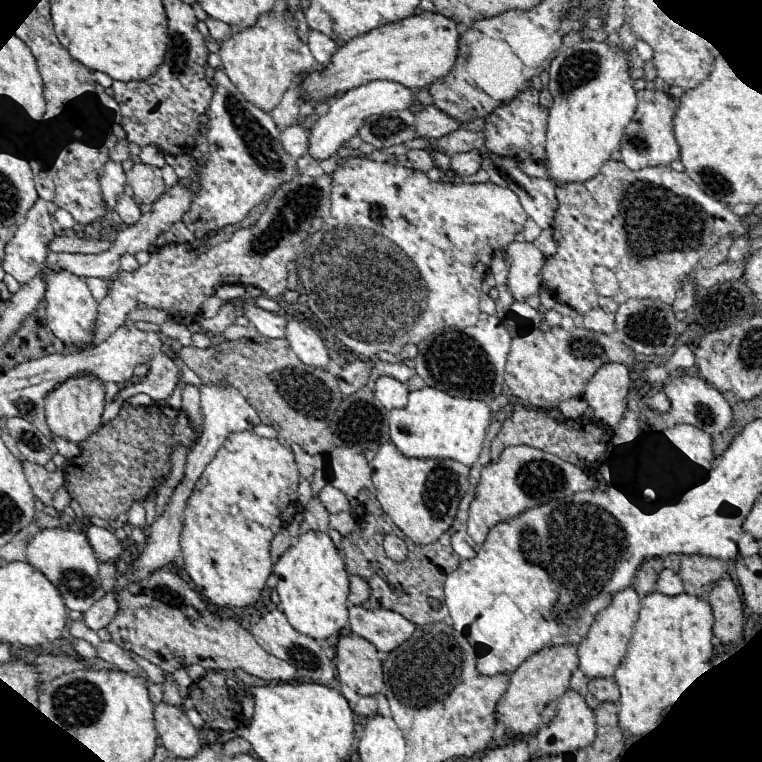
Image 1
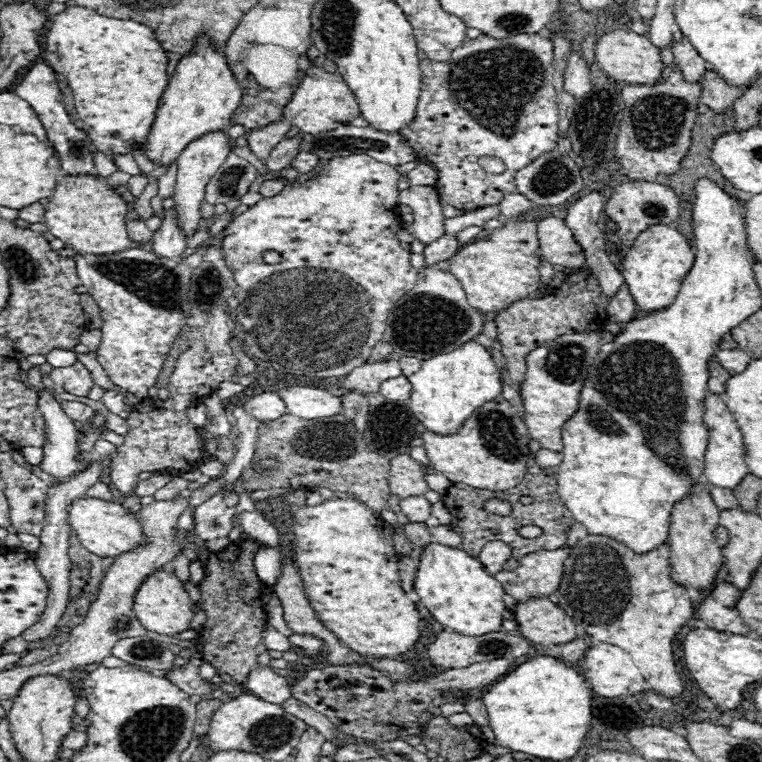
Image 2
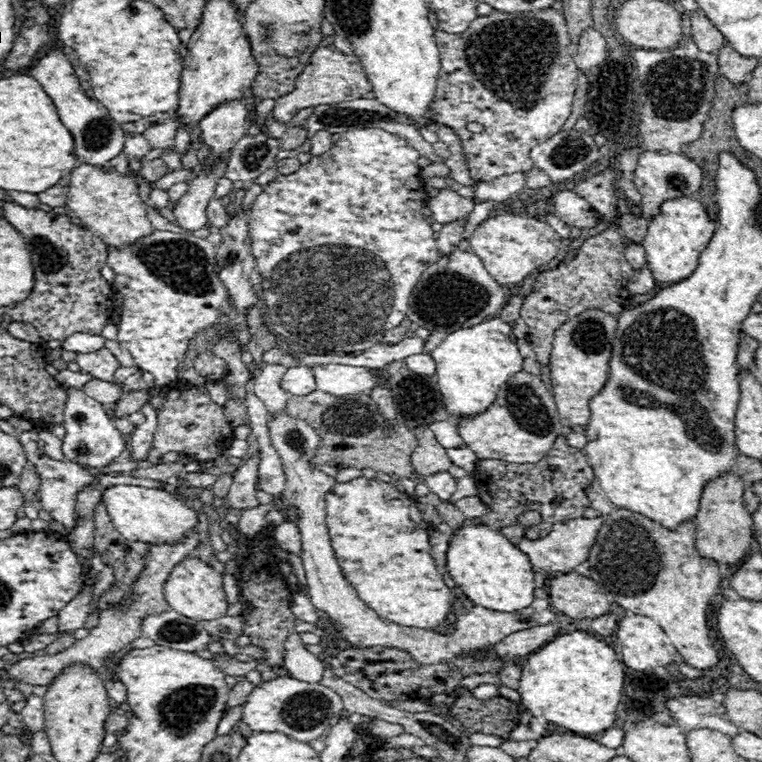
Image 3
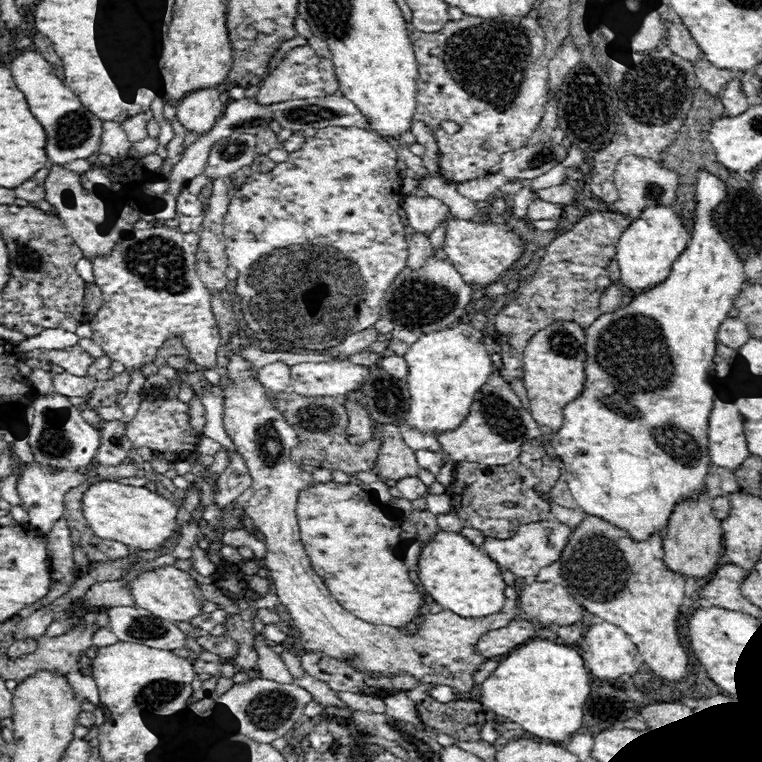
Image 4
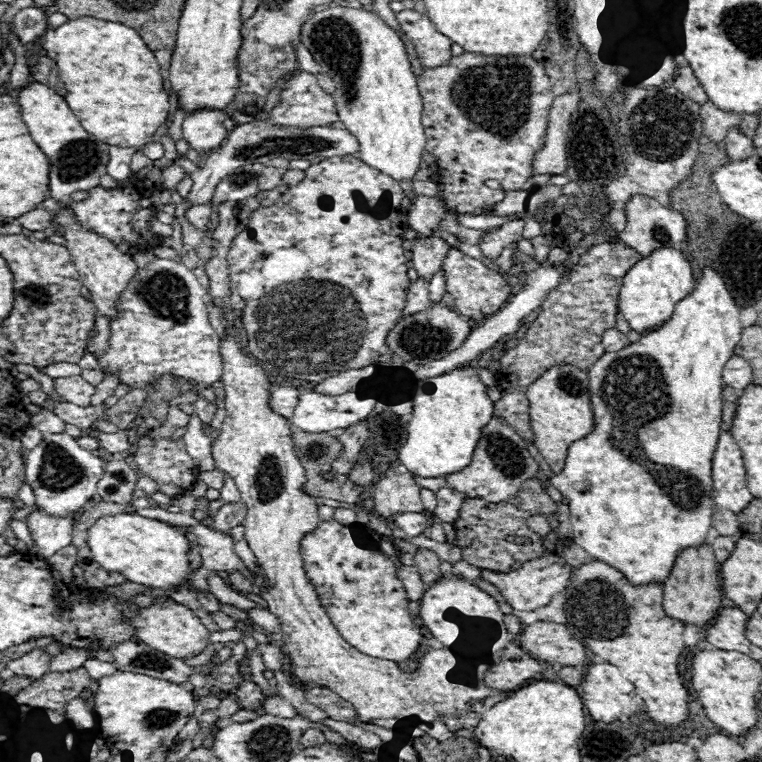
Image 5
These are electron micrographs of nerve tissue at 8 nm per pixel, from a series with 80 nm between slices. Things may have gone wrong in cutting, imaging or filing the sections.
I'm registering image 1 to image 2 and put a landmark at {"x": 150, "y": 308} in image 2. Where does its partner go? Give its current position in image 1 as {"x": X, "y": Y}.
{"x": 248, "y": 179}

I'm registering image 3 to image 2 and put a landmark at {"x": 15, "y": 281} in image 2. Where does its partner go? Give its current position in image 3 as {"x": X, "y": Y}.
{"x": 37, "y": 263}

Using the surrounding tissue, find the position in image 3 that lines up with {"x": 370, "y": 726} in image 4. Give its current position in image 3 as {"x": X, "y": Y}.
{"x": 404, "y": 729}

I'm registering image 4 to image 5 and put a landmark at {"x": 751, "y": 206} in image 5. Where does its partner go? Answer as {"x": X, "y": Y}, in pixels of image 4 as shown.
{"x": 746, "y": 171}

